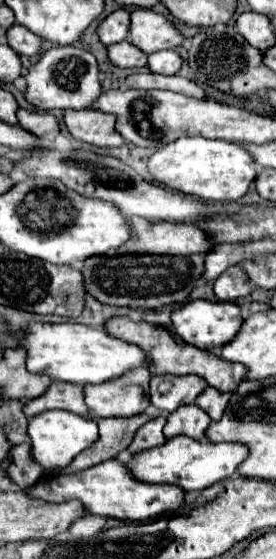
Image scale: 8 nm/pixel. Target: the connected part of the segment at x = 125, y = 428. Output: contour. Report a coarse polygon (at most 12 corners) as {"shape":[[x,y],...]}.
{"shape":[[147,415],[97,419],[99,441],[67,469],[79,473],[117,457],[133,441]]}

